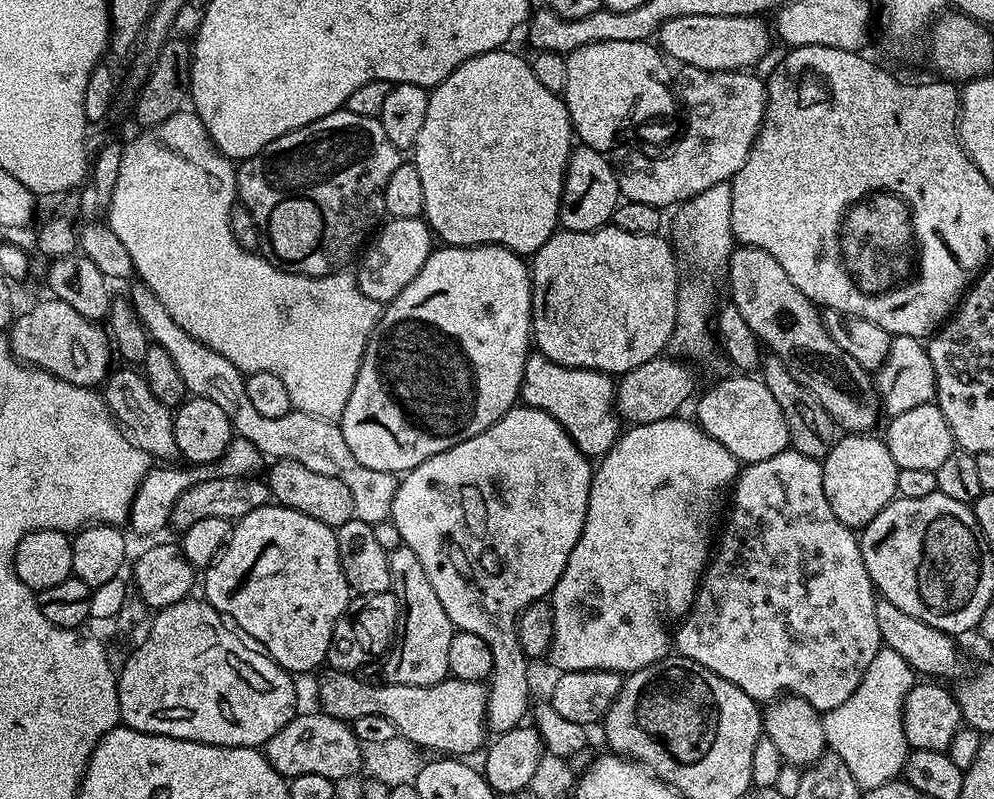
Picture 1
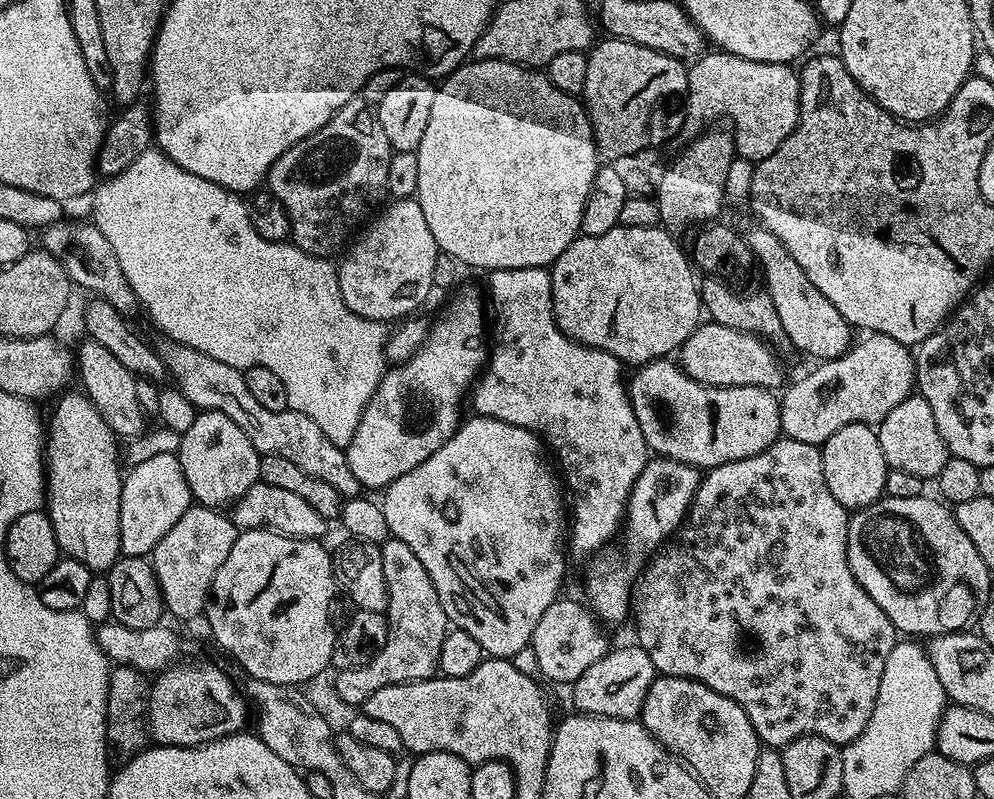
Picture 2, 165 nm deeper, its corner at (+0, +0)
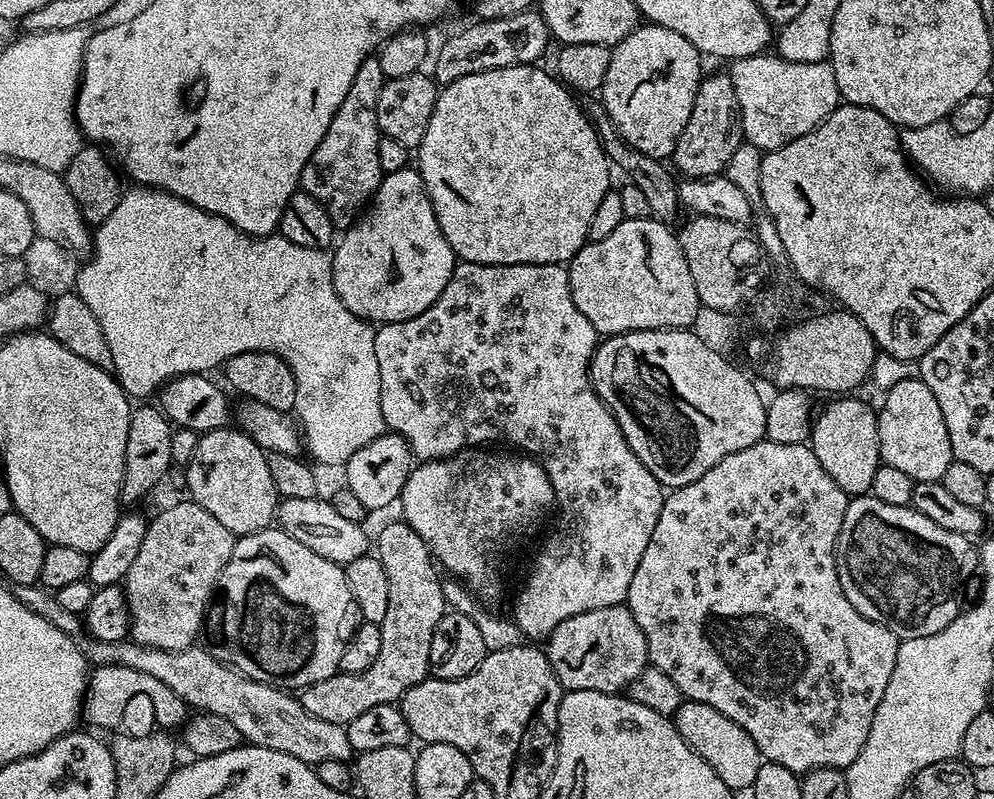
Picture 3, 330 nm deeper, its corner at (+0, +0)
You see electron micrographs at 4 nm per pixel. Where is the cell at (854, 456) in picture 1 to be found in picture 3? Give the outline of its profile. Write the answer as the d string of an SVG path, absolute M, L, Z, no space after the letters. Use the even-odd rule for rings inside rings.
M836 398L833 404L828 404L820 412L820 417L815 417L812 424L810 447L822 462L822 470L842 486L849 497L862 496L872 491L874 474L880 469L880 443L878 442L878 415L875 407L863 404L856 398Z

